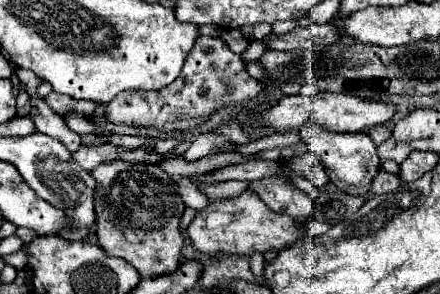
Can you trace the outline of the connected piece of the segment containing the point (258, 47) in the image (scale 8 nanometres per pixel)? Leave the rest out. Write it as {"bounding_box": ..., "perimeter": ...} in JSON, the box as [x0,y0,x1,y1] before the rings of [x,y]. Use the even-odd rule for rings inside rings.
{"bounding_box":[240,40,266,64],"perimeter":[[[252,40],[252,42],[248,44],[248,48],[246,48],[246,50],[244,50],[240,56],[242,56],[244,64],[250,64],[250,62],[258,60],[258,58],[264,54],[264,50],[266,50],[264,40]]]}

